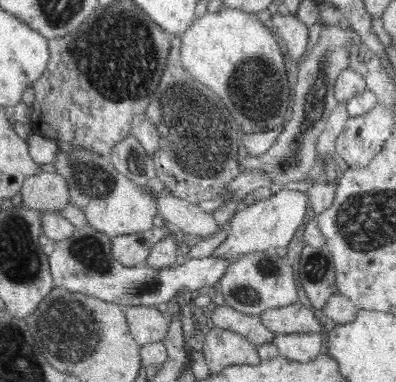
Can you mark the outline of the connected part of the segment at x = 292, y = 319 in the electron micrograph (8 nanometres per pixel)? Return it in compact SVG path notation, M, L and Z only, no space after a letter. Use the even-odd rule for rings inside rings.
M297 301L287 307L267 309L259 314L261 322L276 334L287 333L321 333L321 318L313 314L311 309Z

